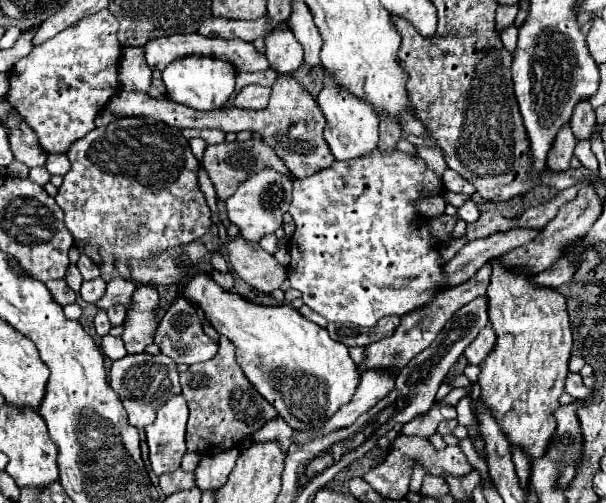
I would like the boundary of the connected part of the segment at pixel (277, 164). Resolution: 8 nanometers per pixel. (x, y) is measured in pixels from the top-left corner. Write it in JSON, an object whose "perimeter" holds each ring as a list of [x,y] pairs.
{"perimeter":[[[249,138],[245,142],[221,142],[215,146],[207,146],[205,156],[203,156],[203,166],[211,178],[211,182],[215,184],[217,190],[217,198],[223,202],[227,200],[241,182],[245,182],[251,174],[265,170],[265,168],[273,168],[279,174],[287,174],[293,180],[293,174],[287,170],[287,166],[283,164],[283,160],[275,154],[275,150],[271,146],[267,146],[261,138]]]}

